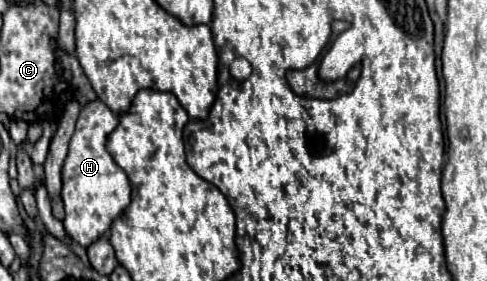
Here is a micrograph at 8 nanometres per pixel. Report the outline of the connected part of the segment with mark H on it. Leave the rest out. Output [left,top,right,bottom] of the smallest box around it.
[62,98,130,248]

